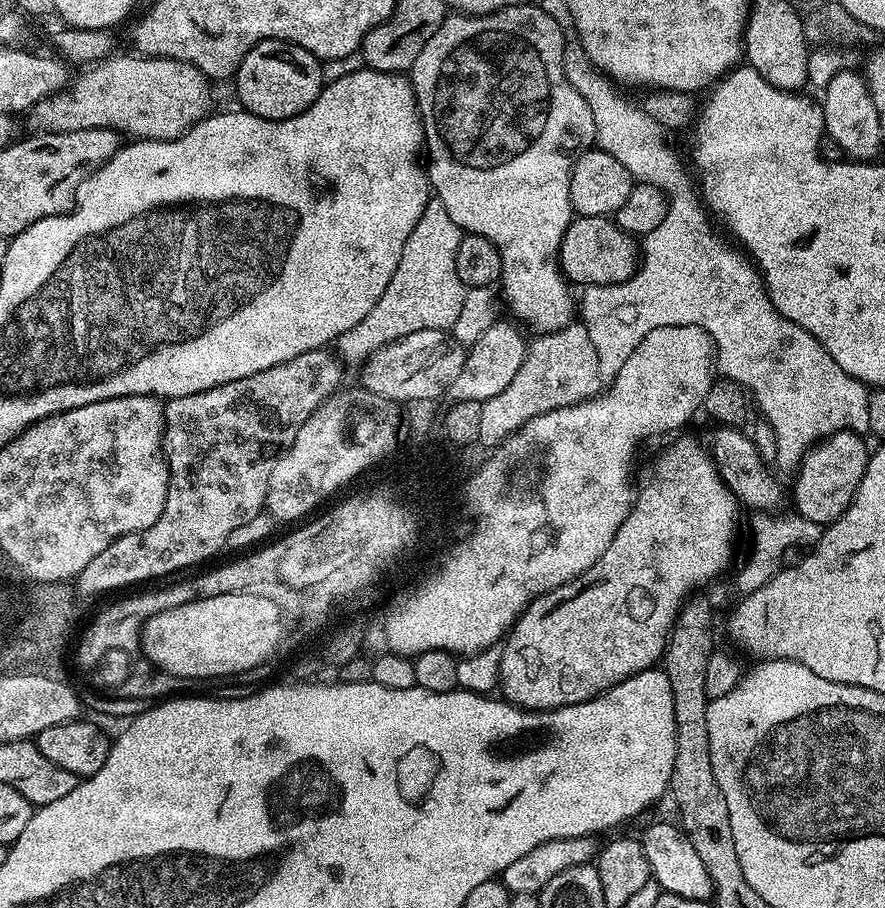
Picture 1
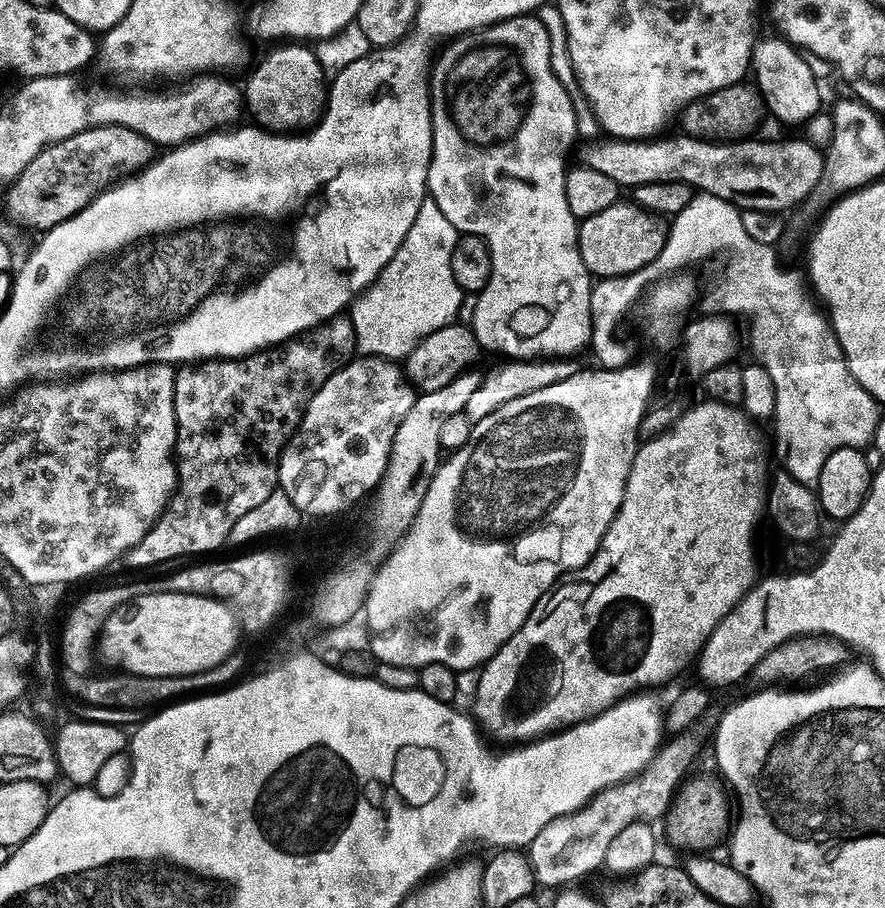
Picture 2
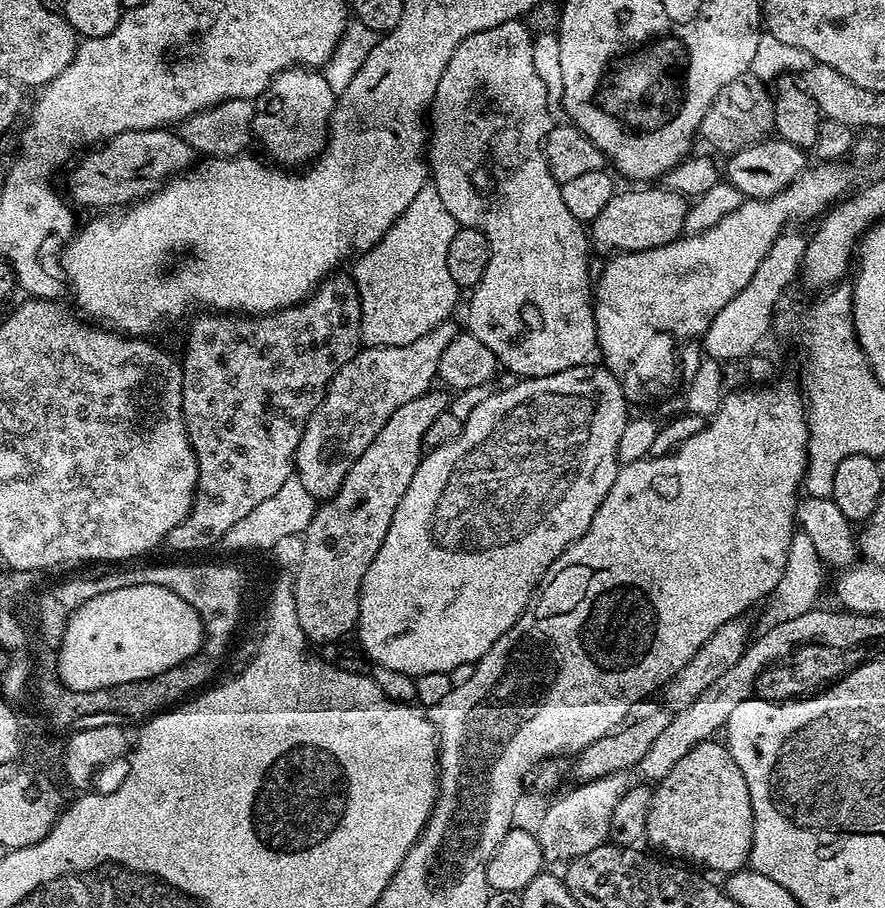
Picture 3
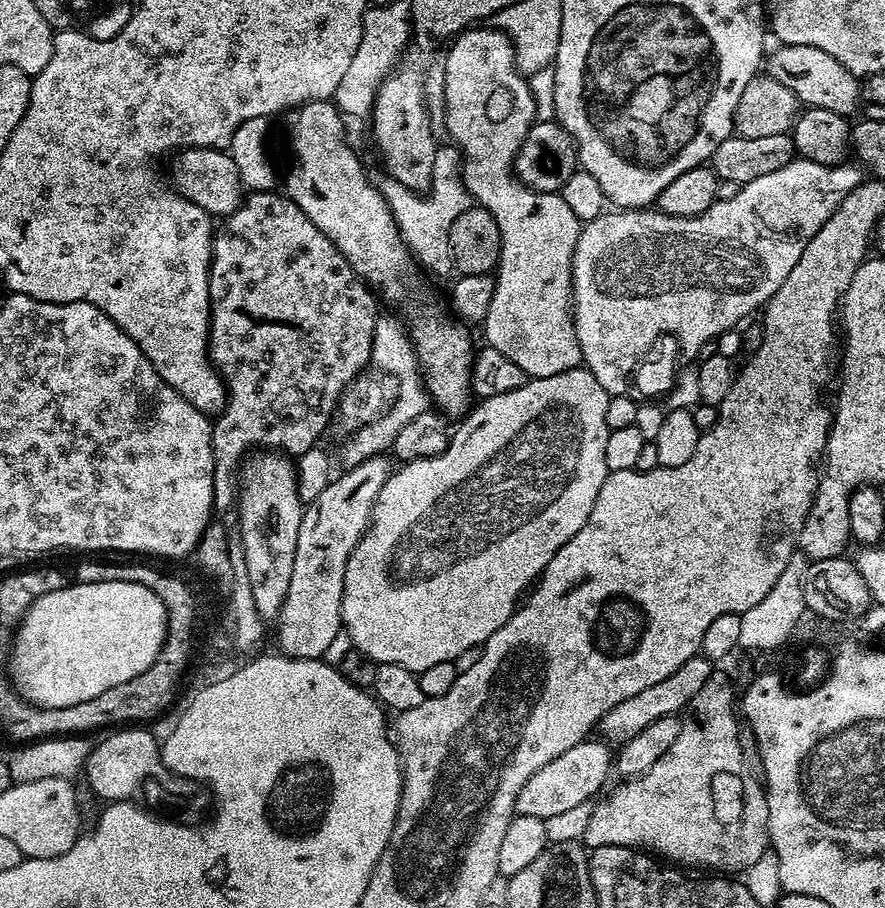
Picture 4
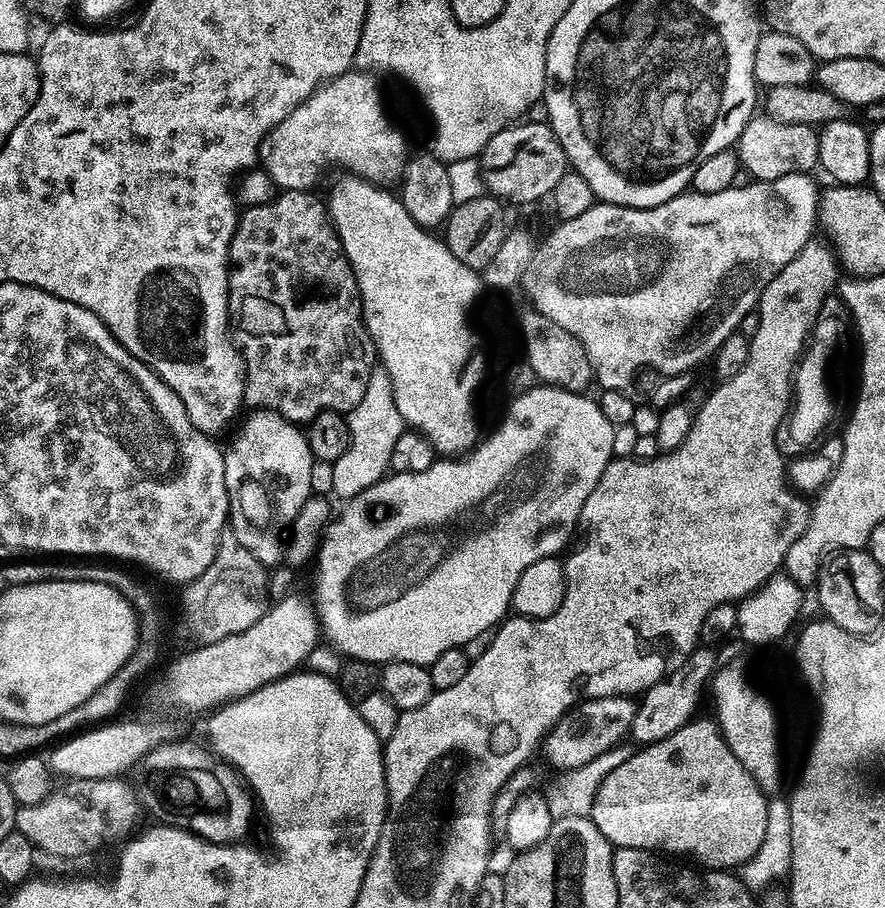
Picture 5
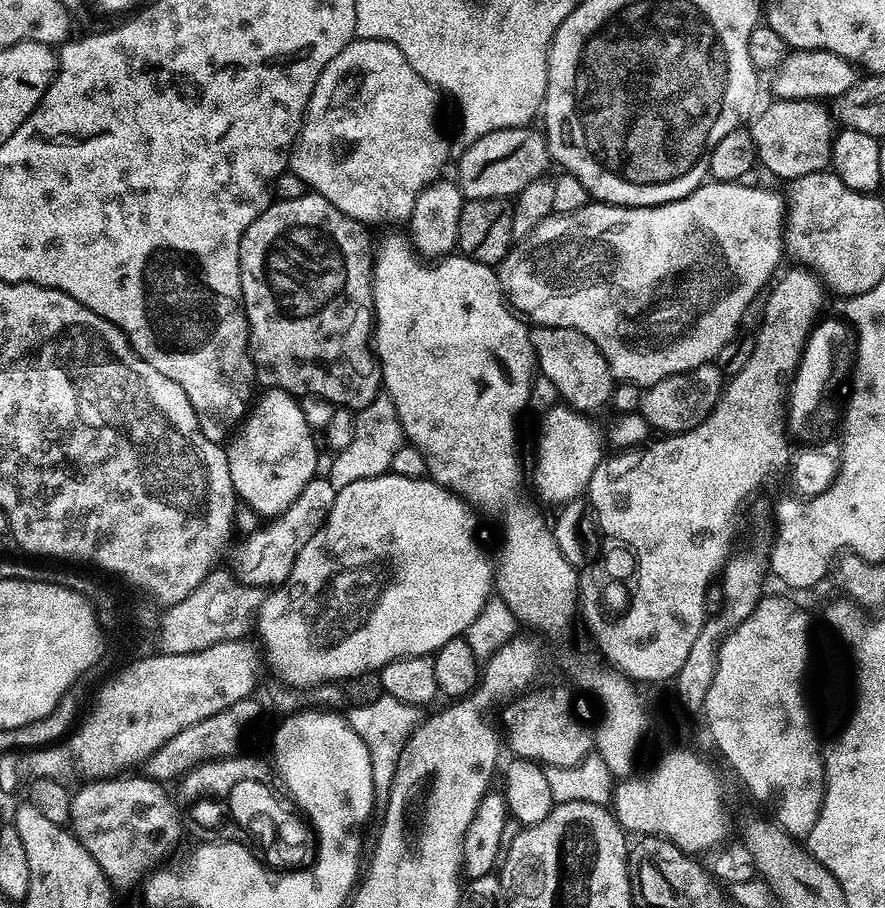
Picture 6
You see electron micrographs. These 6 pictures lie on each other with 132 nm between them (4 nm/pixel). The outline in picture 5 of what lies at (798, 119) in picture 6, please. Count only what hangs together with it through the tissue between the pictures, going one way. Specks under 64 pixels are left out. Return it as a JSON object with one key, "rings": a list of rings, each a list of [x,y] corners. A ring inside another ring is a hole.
{"rings":[[[763,114],[753,115],[748,124],[742,130],[738,141],[738,157],[740,159],[741,169],[745,173],[749,172],[753,181],[761,180],[777,180],[791,172],[811,173],[820,163],[820,155],[818,154],[818,132],[813,125],[810,124],[779,124],[769,119]]]}

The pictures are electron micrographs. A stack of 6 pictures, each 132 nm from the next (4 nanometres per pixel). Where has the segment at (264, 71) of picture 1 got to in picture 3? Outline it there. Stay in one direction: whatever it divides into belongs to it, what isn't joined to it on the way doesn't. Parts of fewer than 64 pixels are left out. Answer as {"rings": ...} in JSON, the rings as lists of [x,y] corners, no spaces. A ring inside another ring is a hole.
{"rings":[[[303,66],[288,68],[279,72],[264,93],[256,97],[252,114],[253,133],[277,163],[302,166],[315,161],[327,145],[337,99],[338,93],[330,90],[330,82],[326,82],[323,71]]]}

